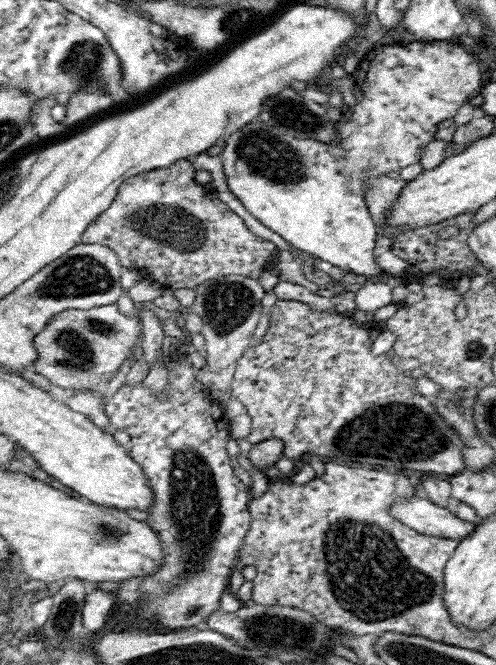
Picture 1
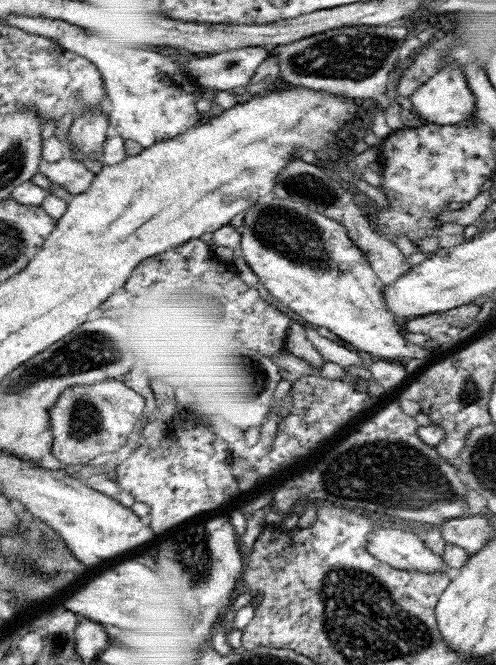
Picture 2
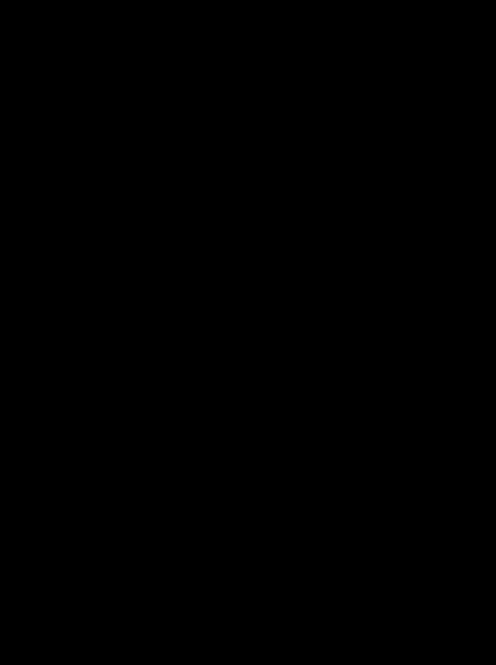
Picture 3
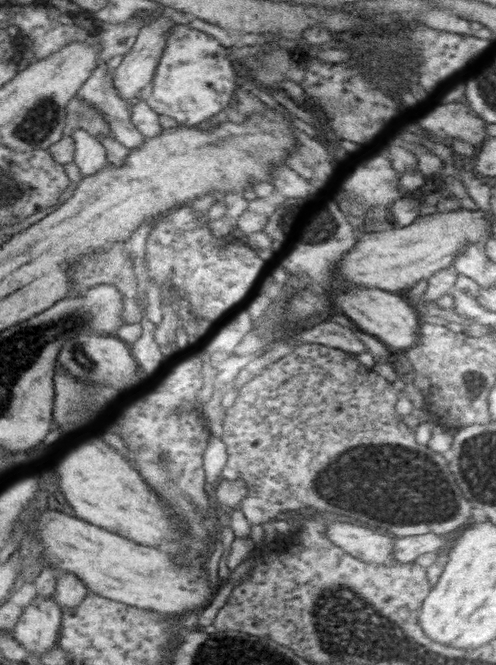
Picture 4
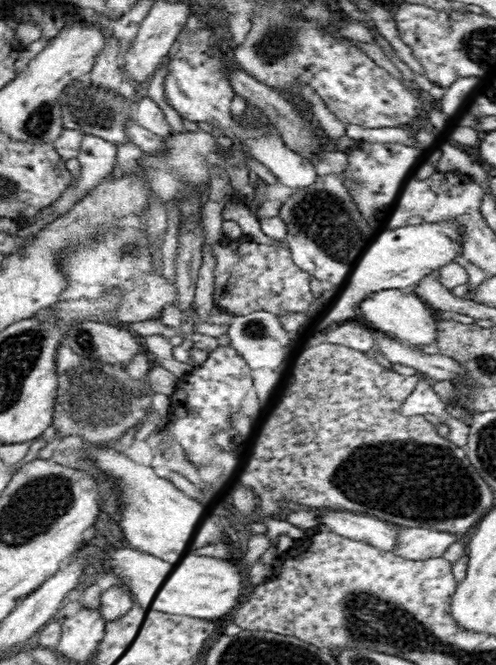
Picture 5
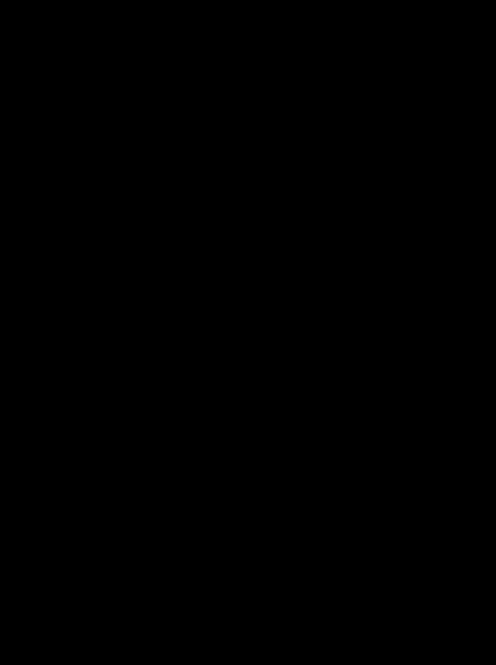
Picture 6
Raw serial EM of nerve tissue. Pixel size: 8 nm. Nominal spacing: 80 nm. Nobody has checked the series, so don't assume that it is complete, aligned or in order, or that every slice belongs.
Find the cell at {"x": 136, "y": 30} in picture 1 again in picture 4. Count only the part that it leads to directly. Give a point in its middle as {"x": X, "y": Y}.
{"x": 195, "y": 82}

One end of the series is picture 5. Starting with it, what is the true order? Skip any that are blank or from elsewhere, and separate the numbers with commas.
5, 4, 2, 1

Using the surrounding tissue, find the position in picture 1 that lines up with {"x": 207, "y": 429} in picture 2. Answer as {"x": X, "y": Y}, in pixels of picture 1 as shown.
{"x": 191, "y": 354}

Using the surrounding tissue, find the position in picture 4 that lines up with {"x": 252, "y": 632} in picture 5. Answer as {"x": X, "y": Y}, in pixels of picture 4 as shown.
{"x": 231, "y": 635}

